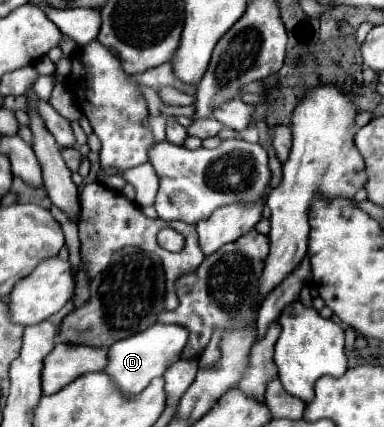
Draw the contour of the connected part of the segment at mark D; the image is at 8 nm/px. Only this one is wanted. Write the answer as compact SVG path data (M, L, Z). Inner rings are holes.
M157 322L155 326L143 330L143 334L135 334L131 338L125 338L123 342L115 342L115 346L109 348L109 362L105 372L111 374L113 382L125 394L139 394L149 386L153 378L163 376L165 370L181 358L185 344L187 344L187 328Z

